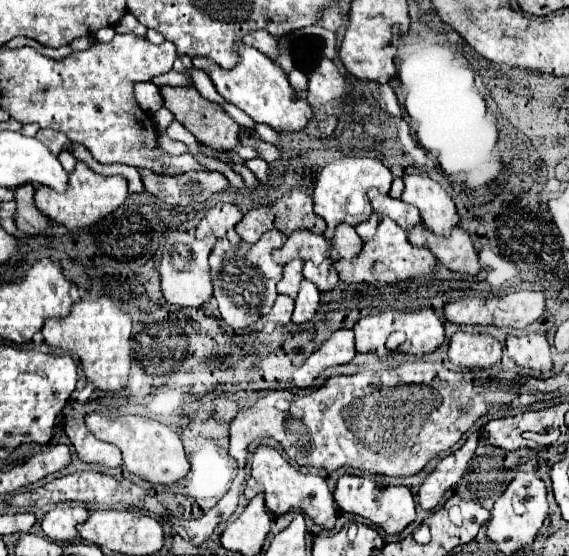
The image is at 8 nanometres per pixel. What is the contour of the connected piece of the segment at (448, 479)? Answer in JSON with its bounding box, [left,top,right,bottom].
[418,432,481,510]

